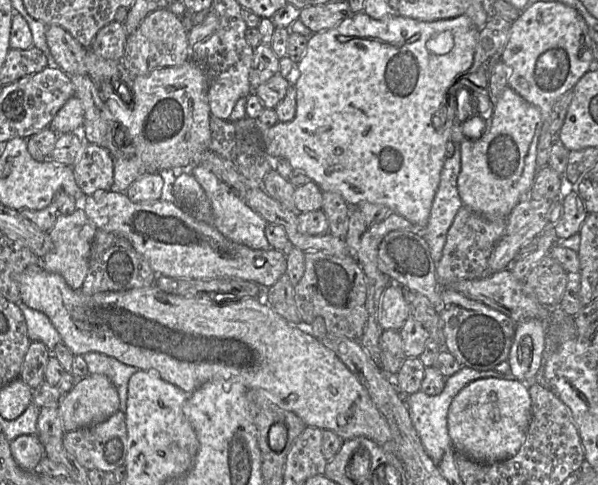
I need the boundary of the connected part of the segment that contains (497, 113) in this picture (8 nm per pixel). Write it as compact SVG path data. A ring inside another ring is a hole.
M507 86L496 98L495 109L480 137L465 135L460 143L461 172L458 177L458 192L464 206L487 219L508 218L514 207L528 198L538 173L537 146L542 130L540 110L527 102L515 90Z

